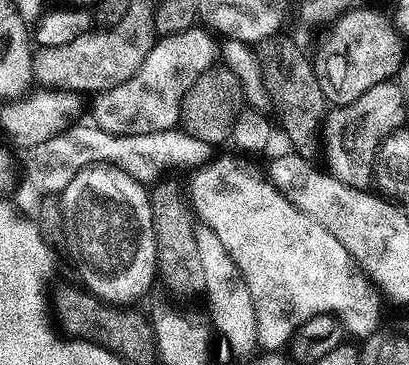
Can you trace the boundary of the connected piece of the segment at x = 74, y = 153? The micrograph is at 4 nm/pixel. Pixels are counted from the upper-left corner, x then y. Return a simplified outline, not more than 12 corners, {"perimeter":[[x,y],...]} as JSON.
{"perimeter":[[78,127],[22,152],[23,191],[59,195],[95,163],[151,185],[198,169],[212,144],[187,131]]}

